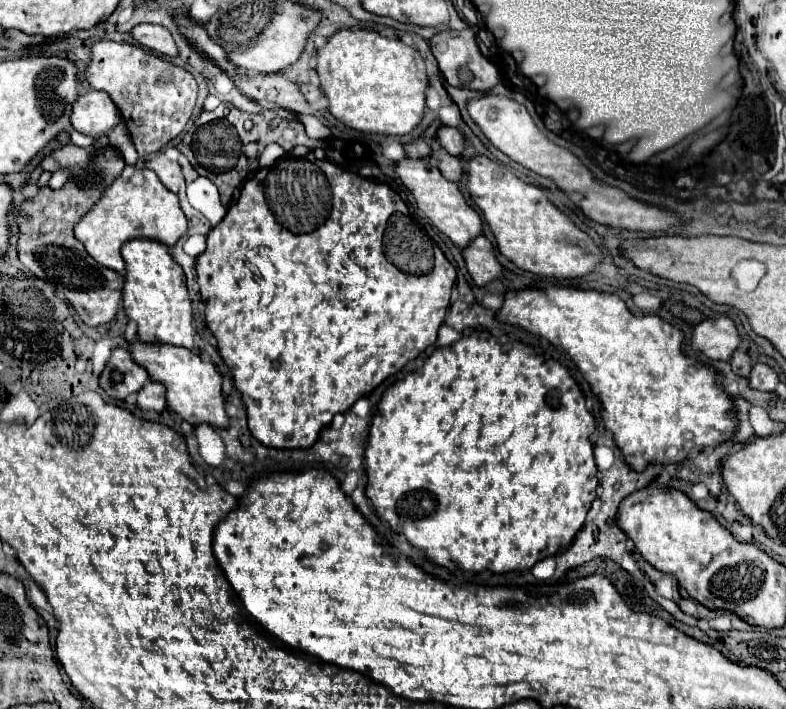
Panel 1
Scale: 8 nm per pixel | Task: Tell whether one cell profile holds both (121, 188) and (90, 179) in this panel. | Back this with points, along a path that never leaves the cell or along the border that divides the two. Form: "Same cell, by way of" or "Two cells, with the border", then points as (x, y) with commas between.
Two cells, with the border (74, 231), (76, 223), (98, 201), (103, 193), (103, 188), (106, 188), (111, 182), (114, 182), (116, 177), (120, 176), (125, 165)

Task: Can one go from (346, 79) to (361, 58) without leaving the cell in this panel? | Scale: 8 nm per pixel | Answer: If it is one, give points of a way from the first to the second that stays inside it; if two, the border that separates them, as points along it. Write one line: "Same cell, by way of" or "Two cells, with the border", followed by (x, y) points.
Same cell, by way of (349, 70)

